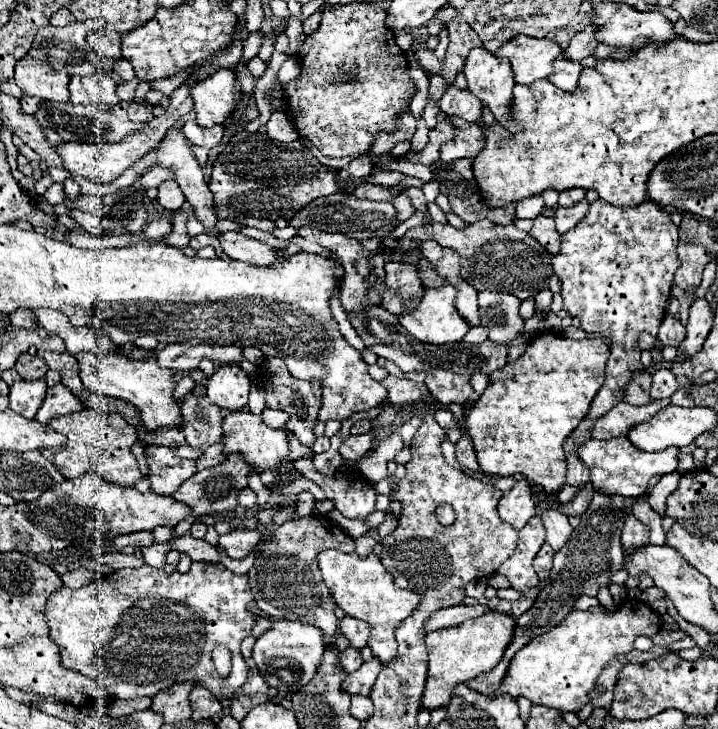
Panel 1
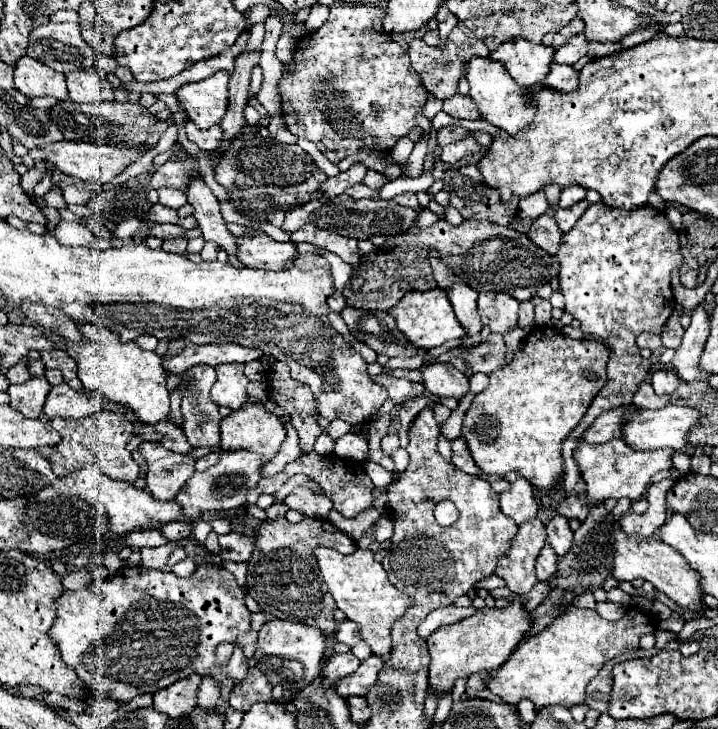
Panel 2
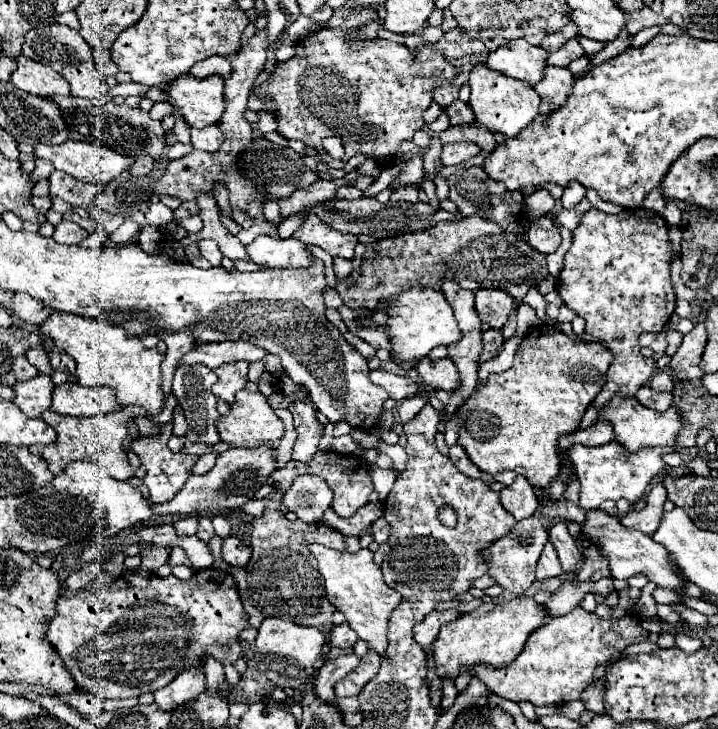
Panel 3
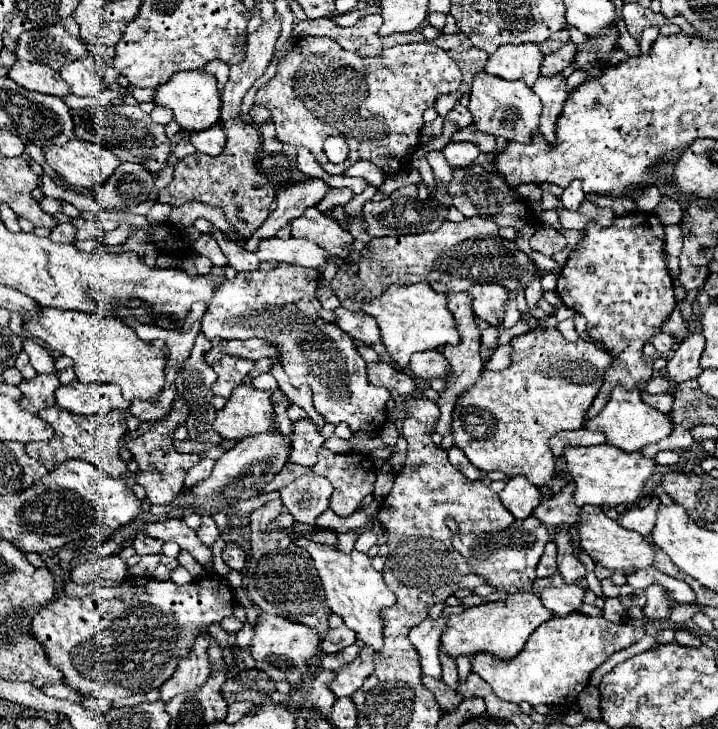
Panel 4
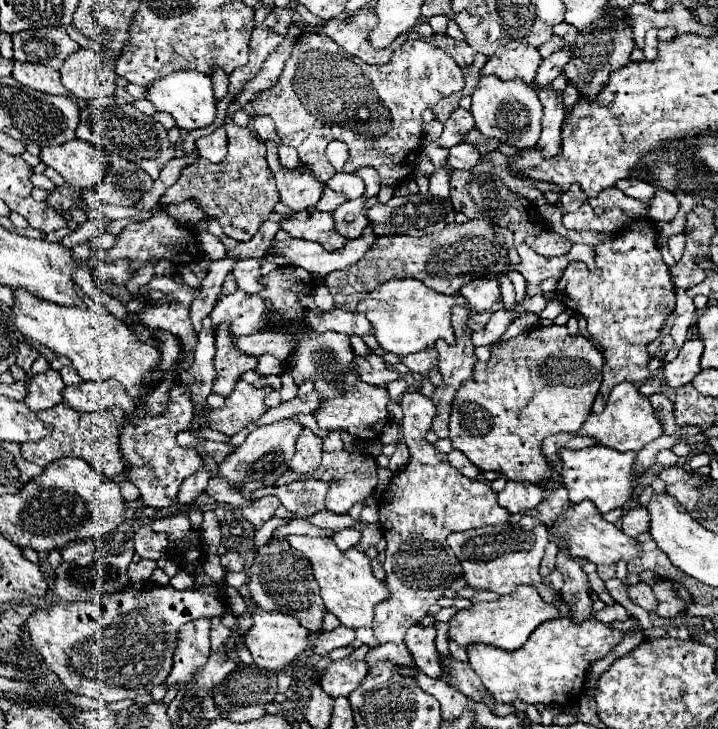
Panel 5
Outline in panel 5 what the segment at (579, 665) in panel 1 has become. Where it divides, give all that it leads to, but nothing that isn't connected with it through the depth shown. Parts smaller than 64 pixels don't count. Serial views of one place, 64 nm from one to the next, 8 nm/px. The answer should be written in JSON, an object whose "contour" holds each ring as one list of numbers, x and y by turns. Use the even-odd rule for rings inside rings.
{"contour":[[554,618,540,624,530,640,518,652,502,652,502,648,486,648,486,644,472,644,466,648,472,670,480,676,486,692,500,704,522,700,526,704,560,704,568,706,578,700,584,690,588,668,606,656,624,632,610,628,598,620,574,624,570,618]]}

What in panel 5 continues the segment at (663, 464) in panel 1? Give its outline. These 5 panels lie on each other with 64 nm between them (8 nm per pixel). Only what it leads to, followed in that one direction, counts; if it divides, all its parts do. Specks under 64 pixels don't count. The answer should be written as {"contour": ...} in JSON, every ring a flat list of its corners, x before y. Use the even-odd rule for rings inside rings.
{"contour":[[590,446,582,450,558,450,562,460,562,482,568,488,570,502,578,504,580,500,592,500,600,514,606,514,614,508,624,506,632,496,632,486,636,476,632,474,634,466,634,452,618,452,606,446]]}

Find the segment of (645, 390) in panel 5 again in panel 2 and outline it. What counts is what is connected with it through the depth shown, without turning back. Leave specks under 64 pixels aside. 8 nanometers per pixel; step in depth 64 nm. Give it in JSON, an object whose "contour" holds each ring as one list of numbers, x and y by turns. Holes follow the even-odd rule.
{"contour":[[658,370,652,374,650,384,654,386,654,392,662,396,662,394,672,394,678,388,680,378,672,370]]}

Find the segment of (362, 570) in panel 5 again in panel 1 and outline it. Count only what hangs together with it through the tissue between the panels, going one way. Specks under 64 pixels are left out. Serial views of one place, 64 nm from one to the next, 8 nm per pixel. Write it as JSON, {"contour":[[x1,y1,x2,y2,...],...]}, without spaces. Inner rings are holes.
{"contour":[[322,550,318,554,318,564,320,564,322,576,324,576,324,584,328,586,330,594,334,596,338,608,342,608,348,616,370,624,368,646,372,648,374,656,380,658,382,664,392,662,394,654,398,650,394,630,418,606,420,596,394,586,390,572,384,570,380,558,374,552,370,552,366,558,362,558,358,554,344,554,338,550]]}

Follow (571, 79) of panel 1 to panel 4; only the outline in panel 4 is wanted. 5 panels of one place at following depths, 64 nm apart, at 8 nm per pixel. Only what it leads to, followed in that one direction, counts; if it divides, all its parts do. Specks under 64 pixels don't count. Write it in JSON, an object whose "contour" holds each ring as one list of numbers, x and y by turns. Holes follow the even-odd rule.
{"contour":[[562,74,552,78,538,78,532,86,532,90,540,96,544,110,540,116,540,134,546,138,548,144,556,142,556,122,562,114,564,102,566,102,566,84]]}

